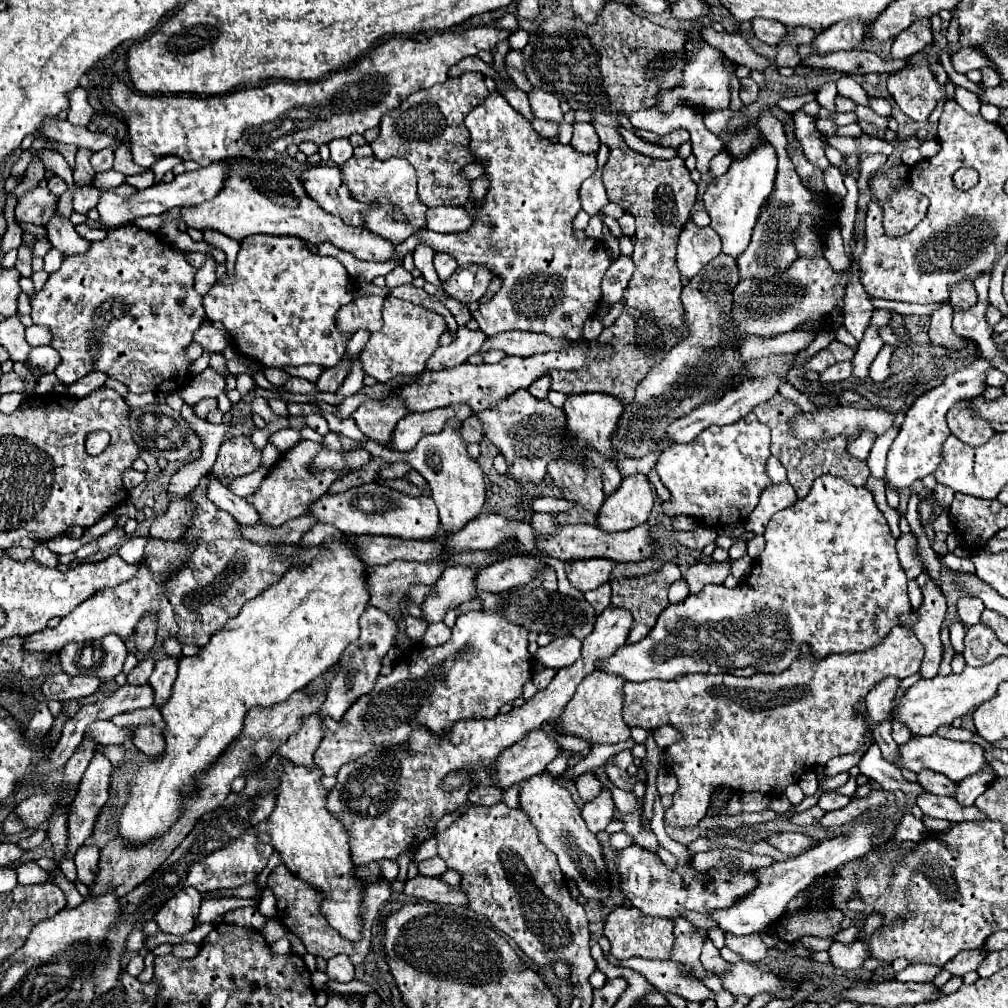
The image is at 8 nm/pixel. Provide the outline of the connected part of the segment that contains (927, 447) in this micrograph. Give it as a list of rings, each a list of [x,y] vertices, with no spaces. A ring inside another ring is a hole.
[[[976,357],[972,361],[972,365],[962,367],[954,375],[946,377],[946,381],[940,387],[936,387],[916,399],[916,403],[908,409],[902,429],[888,451],[884,478],[888,479],[888,483],[892,487],[896,487],[896,489],[910,487],[914,481],[924,479],[926,475],[930,475],[938,469],[938,465],[942,463],[942,445],[944,445],[946,437],[950,435],[950,429],[946,425],[946,413],[956,401],[974,399],[976,395],[980,395],[984,391],[988,369],[992,369],[992,365],[984,357]]]

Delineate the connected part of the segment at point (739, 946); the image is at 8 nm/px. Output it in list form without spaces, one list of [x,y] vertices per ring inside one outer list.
[[[726,935],[726,947],[732,951],[740,953],[746,961],[762,961],[768,957],[770,947],[764,945],[760,935],[746,935],[746,937],[736,937],[736,935]]]

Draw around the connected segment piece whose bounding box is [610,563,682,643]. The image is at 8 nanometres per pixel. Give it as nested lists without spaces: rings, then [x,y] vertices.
[[[666,563],[662,571],[646,575],[646,577],[632,577],[632,579],[614,579],[610,581],[612,585],[612,605],[624,607],[624,609],[634,609],[634,623],[628,635],[628,643],[638,643],[640,639],[644,639],[644,635],[648,635],[648,631],[654,627],[658,615],[668,607],[668,589],[674,581],[682,579],[678,565],[674,563]]]

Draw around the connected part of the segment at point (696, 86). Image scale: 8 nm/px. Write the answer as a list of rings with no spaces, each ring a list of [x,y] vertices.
[[[688,39],[684,49],[686,49],[686,65],[682,69],[682,83],[670,91],[660,91],[656,109],[664,115],[672,113],[678,105],[696,107],[702,113],[728,109],[728,105],[730,105],[730,77],[736,71],[736,67],[724,65],[724,53],[720,49],[708,45],[706,41]]]

